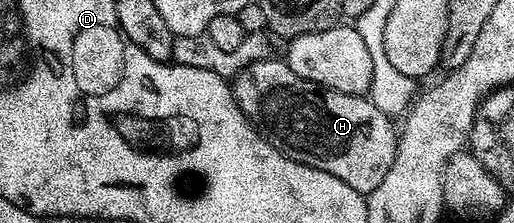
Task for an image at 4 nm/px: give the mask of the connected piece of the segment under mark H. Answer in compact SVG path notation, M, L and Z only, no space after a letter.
M264 58L261 62L252 62L244 66L231 79L232 95L242 108L249 122L278 152L282 152L290 160L298 160L302 164L310 164L322 172L330 172L330 176L338 176L342 184L350 184L354 192L367 195L382 184L386 172L390 172L390 164L394 164L396 155L397 127L392 127L393 119L384 114L368 96L359 94L343 94L314 84L310 80L302 80L298 72L288 67L287 61L275 62L272 58Z

